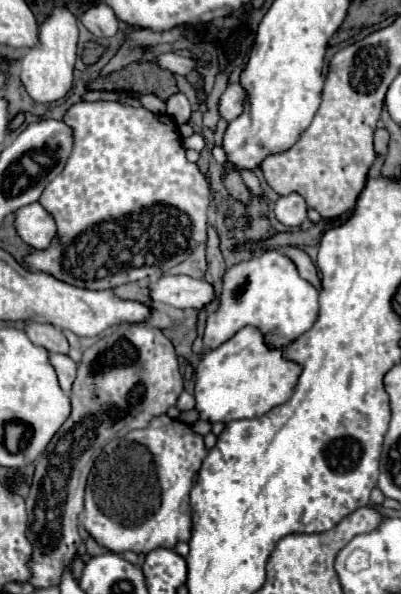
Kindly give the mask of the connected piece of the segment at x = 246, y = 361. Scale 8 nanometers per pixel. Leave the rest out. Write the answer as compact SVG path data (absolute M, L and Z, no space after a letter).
M241 329L233 339L229 339L221 349L209 351L197 371L195 371L195 409L203 421L209 423L229 423L235 419L255 419L265 415L269 409L285 403L289 393L293 393L293 381L297 381L297 365L289 365L289 361L281 361L281 349L265 349L265 341L257 329Z

